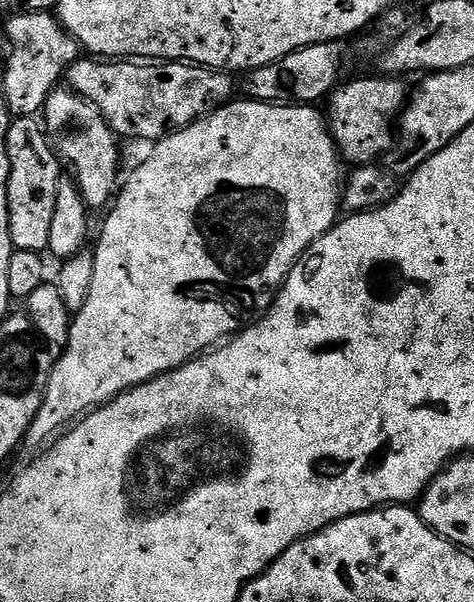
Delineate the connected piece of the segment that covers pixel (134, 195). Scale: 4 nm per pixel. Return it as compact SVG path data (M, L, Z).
M230 100L224 106L219 107L200 118L198 122L192 122L189 126L185 126L182 130L177 130L173 134L168 134L162 138L160 142L152 147L153 150L133 171L129 174L129 179L124 179L123 185L120 187L119 193L116 195L115 201L112 203L109 215L105 218L105 223L101 226L101 239L97 242L97 250L92 251L93 263L95 264L95 276L91 280L91 296L87 296L87 304L83 304L81 310L76 311L75 317L71 321L71 332L69 333L69 342L63 347L65 354L56 359L53 363L53 371L49 377L47 384L47 392L45 393L45 403L39 408L39 412L35 416L35 420L31 424L31 428L25 434L23 443L24 449L33 450L32 452L41 452L50 445L54 436L60 435L70 424L78 421L82 416L91 410L96 410L99 406L105 406L111 399L119 397L123 392L127 392L136 386L142 386L145 382L151 381L152 378L158 378L161 374L169 374L173 370L185 366L188 362L192 362L194 358L200 358L202 354L214 349L218 344L224 343L233 337L234 334L240 334L246 326L258 321L264 315L265 311L273 305L275 295L278 289L284 286L287 276L292 272L293 265L305 254L306 250L313 245L315 240L319 240L333 226L337 225L341 209L341 192L343 189L343 173L341 174L341 166L343 167L343 159L337 152L337 145L333 142L333 135L329 133L329 123L326 115L317 111L318 107L313 104L278 104L275 102L255 102L252 100Z

